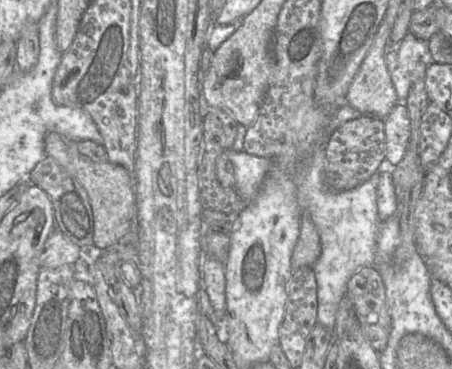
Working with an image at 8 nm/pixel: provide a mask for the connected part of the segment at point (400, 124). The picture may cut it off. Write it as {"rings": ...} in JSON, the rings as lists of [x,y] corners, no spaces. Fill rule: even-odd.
{"rings":[[[399,102],[384,119],[385,162],[395,166],[403,158],[410,136],[409,125],[408,110]]]}

